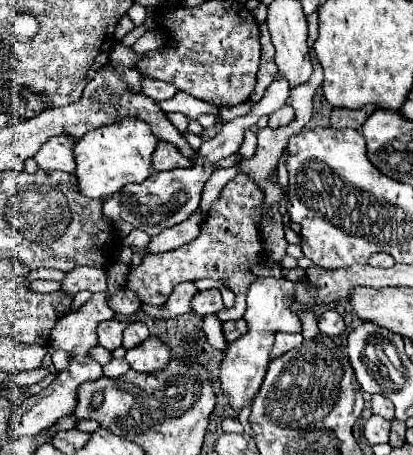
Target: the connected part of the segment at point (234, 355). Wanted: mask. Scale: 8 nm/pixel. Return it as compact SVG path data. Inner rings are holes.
M260 277L256 283L250 285L246 301L248 301L248 307L244 313L244 321L248 325L248 333L226 347L224 359L220 361L220 367L218 367L220 391L224 393L224 397L228 399L228 405L234 411L242 411L246 405L250 405L256 391L260 389L260 383L266 375L266 367L270 363L270 351L274 347L276 333L280 331L300 333L300 319L292 313L292 305L294 305L292 281Z

